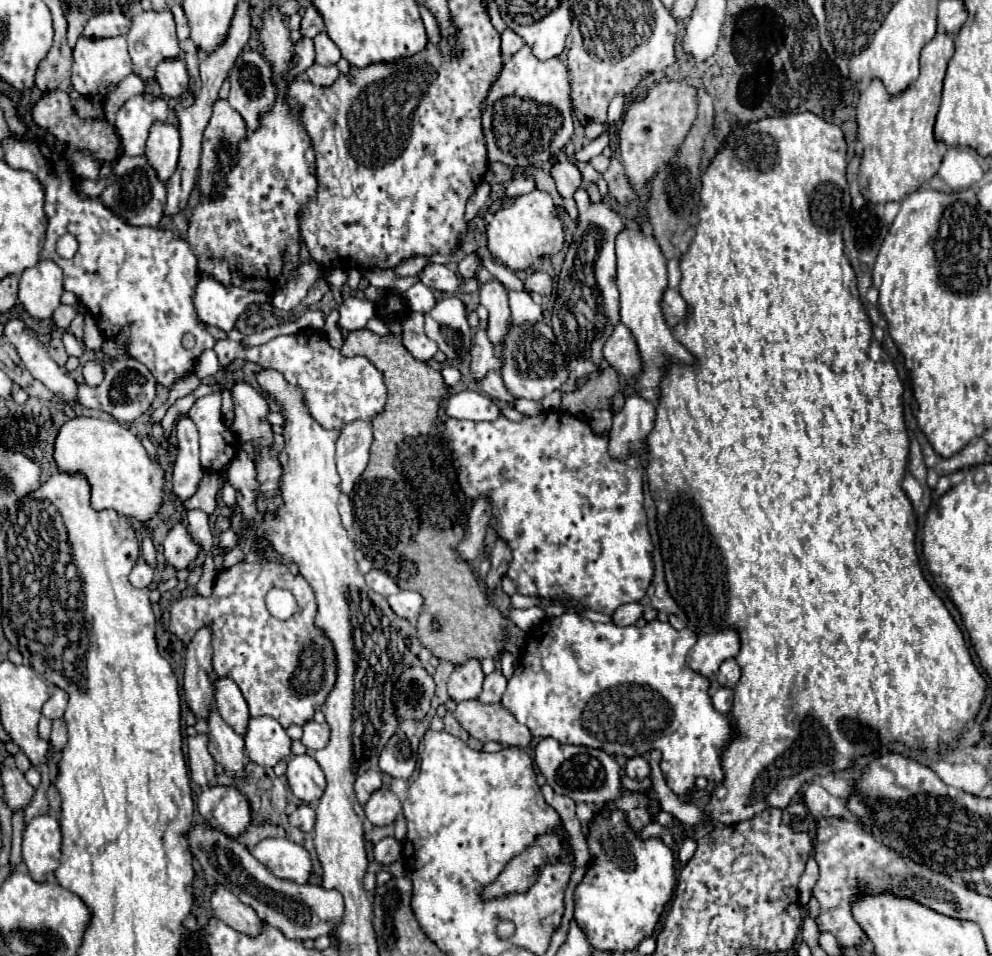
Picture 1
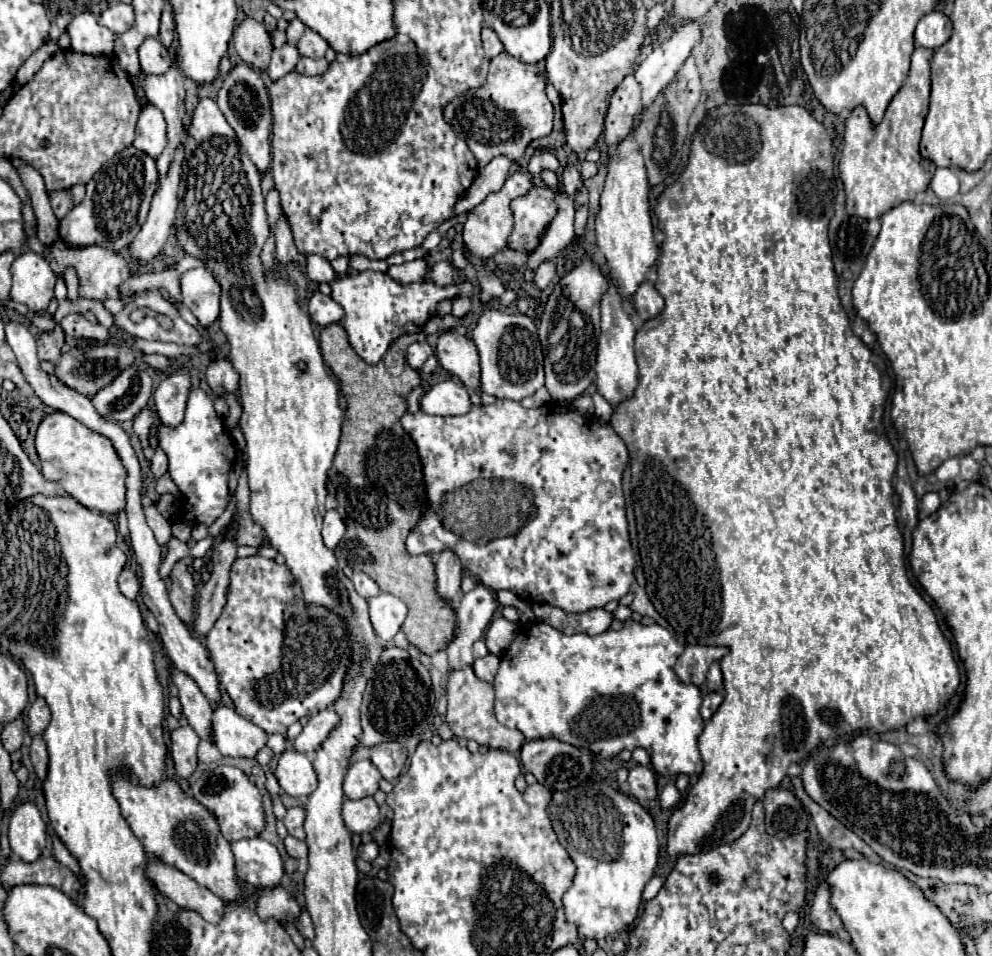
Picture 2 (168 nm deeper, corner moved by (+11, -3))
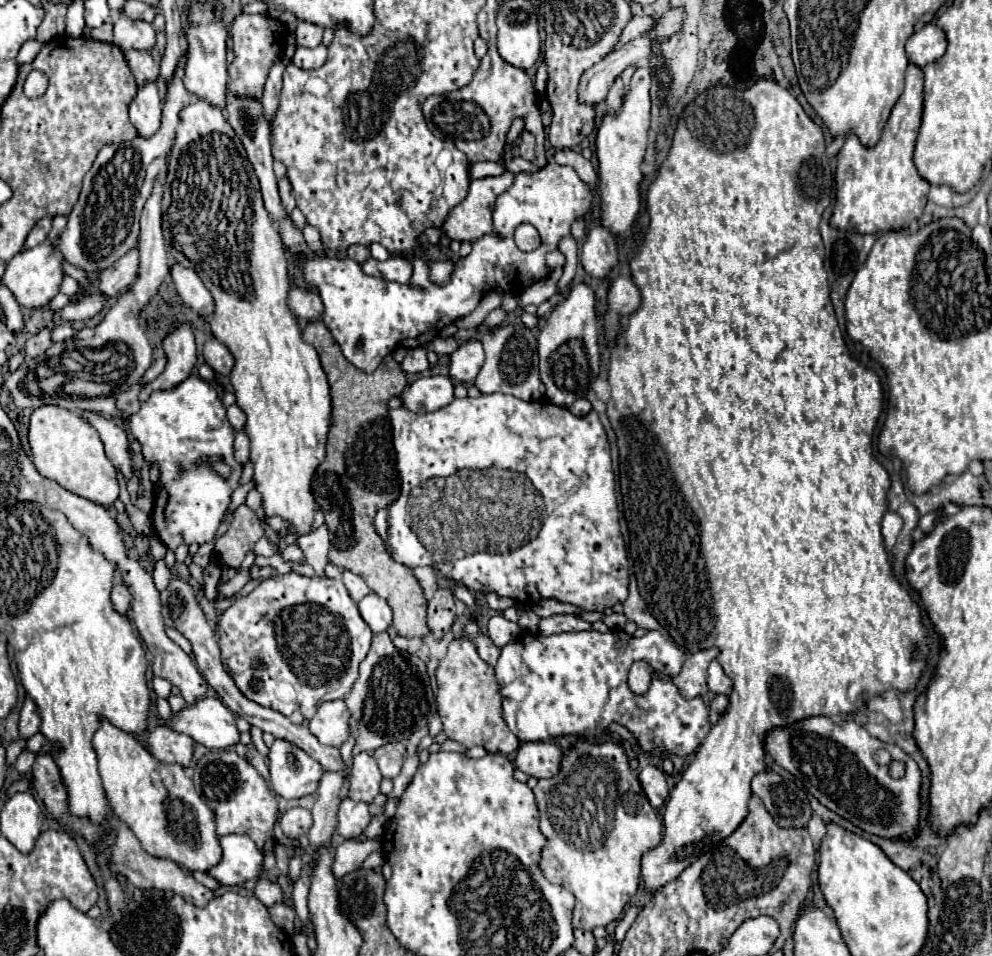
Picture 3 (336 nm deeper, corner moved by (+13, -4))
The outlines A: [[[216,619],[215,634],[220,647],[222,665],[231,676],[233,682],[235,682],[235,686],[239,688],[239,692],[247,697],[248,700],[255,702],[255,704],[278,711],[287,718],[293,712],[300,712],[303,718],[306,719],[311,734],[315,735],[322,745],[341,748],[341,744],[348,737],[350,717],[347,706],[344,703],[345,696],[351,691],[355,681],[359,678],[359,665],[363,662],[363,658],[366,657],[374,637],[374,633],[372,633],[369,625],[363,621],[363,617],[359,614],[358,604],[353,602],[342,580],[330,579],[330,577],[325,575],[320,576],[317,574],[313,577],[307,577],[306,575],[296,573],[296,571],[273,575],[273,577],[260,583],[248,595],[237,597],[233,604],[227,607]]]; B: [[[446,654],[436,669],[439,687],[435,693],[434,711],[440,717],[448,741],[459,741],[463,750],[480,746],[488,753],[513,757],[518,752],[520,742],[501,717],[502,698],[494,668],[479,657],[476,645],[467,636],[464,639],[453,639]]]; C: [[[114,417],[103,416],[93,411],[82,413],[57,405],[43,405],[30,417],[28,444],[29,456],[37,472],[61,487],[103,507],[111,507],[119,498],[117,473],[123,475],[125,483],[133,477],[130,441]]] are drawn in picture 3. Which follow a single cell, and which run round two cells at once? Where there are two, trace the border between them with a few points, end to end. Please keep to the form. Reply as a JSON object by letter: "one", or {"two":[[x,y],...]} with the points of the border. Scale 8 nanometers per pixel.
{"A":{"two":[[343,700],[324,701],[307,721]]},"B":"one","C":{"two":[[81,413],[82,417],[98,434],[106,458],[116,469]]}}

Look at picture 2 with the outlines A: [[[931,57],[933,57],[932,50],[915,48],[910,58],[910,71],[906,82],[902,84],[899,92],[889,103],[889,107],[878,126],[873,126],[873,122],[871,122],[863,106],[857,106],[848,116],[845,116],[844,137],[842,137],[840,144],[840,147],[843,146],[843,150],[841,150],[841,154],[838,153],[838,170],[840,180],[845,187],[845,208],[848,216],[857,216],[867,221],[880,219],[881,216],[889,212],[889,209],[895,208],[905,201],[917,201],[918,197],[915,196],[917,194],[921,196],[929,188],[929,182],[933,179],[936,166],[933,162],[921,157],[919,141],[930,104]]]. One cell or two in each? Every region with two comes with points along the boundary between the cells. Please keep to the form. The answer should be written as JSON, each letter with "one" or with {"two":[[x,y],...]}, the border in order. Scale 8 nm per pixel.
{"A":"one"}

